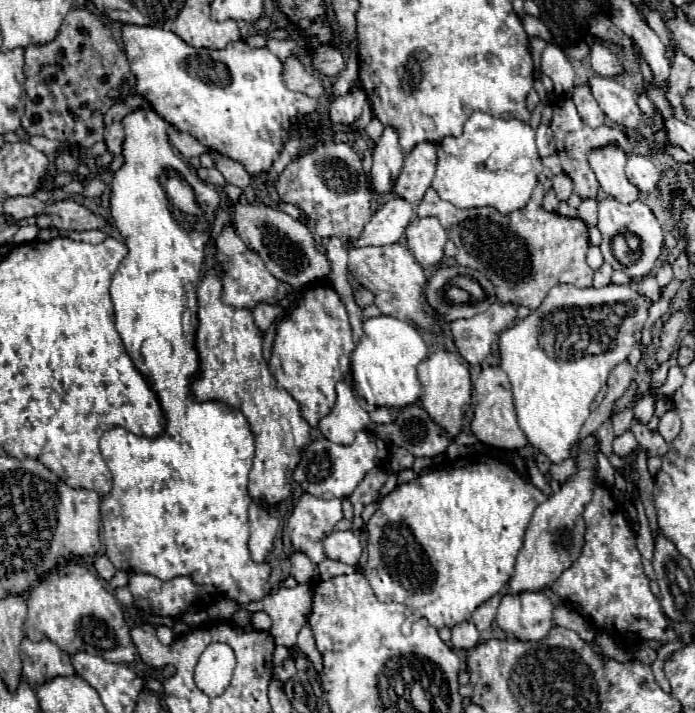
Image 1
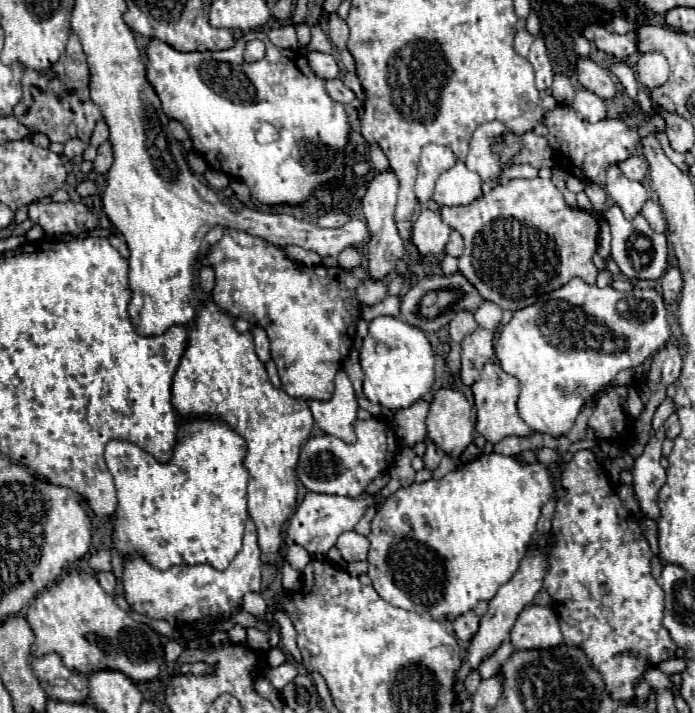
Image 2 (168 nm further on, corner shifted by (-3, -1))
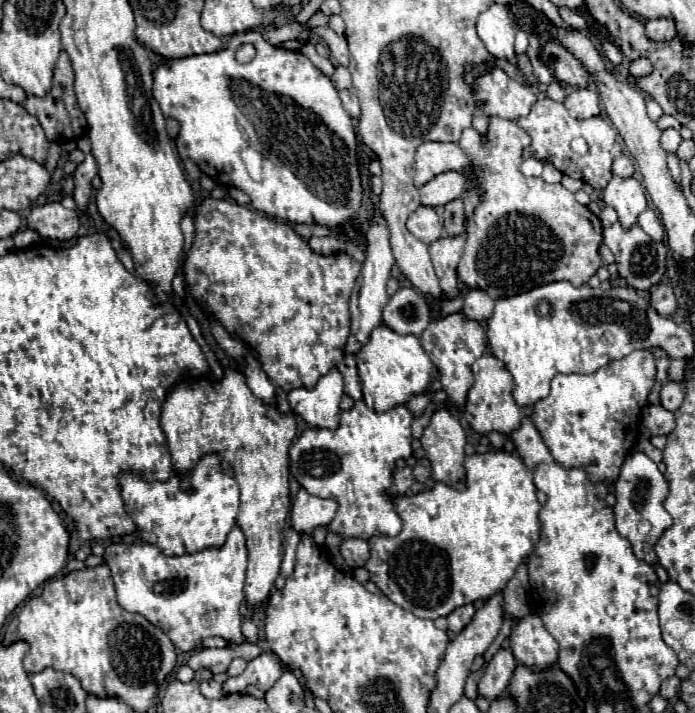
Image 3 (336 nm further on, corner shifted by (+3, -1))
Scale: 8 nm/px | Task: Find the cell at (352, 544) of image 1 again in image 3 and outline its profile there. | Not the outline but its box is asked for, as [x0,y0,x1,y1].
[341,539,369,567]

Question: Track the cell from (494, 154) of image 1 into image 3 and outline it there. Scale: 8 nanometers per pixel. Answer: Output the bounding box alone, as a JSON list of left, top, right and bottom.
[419,171,465,207]

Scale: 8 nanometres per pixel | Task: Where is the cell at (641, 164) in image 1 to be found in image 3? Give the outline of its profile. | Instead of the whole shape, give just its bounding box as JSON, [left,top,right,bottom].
[613,155,635,177]

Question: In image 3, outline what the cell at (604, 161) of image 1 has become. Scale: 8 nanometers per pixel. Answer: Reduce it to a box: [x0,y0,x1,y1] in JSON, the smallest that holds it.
[603,177,647,229]

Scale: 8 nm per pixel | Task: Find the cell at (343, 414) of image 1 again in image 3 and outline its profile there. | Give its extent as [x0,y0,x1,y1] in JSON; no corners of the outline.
[287,369,343,429]

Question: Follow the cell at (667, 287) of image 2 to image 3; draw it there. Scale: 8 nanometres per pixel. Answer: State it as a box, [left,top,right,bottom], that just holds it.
[651,283,677,315]

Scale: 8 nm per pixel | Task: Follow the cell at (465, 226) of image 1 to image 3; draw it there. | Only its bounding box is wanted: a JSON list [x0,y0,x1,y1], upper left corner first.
[457,117,607,299]

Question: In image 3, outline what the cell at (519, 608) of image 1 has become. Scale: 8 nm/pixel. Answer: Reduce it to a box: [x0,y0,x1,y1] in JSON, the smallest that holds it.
[511,615,559,669]

